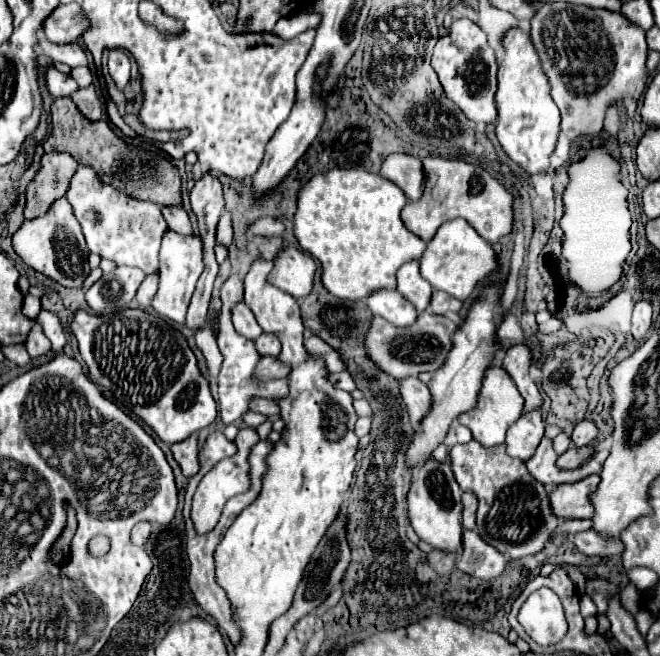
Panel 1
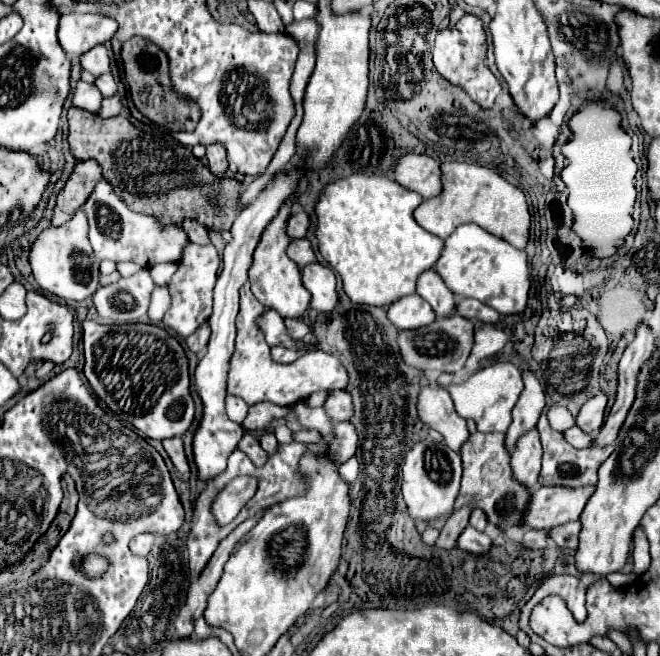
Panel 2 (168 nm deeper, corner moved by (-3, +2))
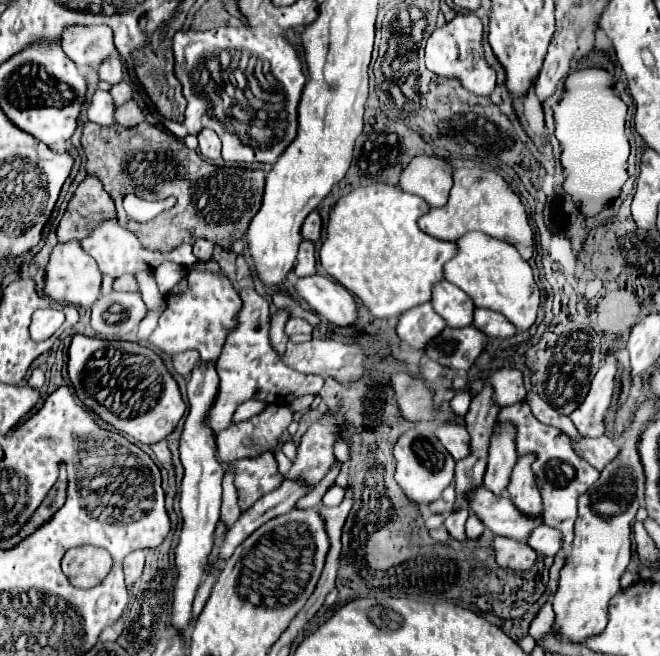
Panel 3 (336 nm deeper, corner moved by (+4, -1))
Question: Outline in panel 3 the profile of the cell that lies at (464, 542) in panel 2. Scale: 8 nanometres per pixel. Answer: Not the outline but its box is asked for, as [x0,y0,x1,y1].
[444,507,468,541]

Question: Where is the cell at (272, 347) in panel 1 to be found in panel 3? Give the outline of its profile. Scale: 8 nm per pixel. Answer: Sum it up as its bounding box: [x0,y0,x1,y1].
[286,317,312,335]

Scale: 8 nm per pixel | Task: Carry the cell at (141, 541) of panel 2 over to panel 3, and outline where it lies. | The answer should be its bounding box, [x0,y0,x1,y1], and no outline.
[124,549,144,585]

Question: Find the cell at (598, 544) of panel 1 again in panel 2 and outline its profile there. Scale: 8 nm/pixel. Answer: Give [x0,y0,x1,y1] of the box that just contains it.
[547,522,581,548]

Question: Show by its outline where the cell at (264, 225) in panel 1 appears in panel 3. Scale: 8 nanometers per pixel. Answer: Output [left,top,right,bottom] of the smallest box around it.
[302,211,322,241]

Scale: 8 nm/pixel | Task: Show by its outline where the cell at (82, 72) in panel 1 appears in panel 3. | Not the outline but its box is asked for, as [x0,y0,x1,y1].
[110,81,132,103]

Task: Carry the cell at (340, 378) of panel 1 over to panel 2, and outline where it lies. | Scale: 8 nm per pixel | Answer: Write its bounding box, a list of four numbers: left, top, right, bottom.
[227,282,349,406]

